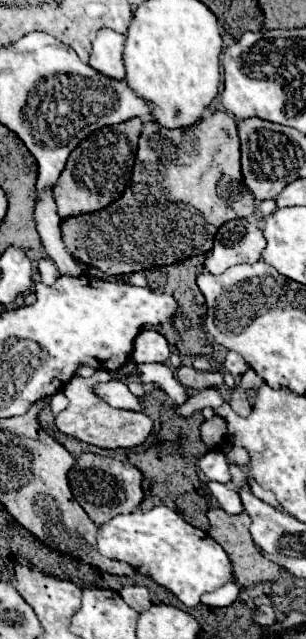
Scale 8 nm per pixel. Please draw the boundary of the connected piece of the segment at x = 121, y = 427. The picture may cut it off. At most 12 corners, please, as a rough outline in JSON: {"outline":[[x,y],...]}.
{"outline":[[105,370],[73,376],[63,434],[99,448],[133,448],[151,432],[143,412],[111,408],[91,387],[116,378]]}

